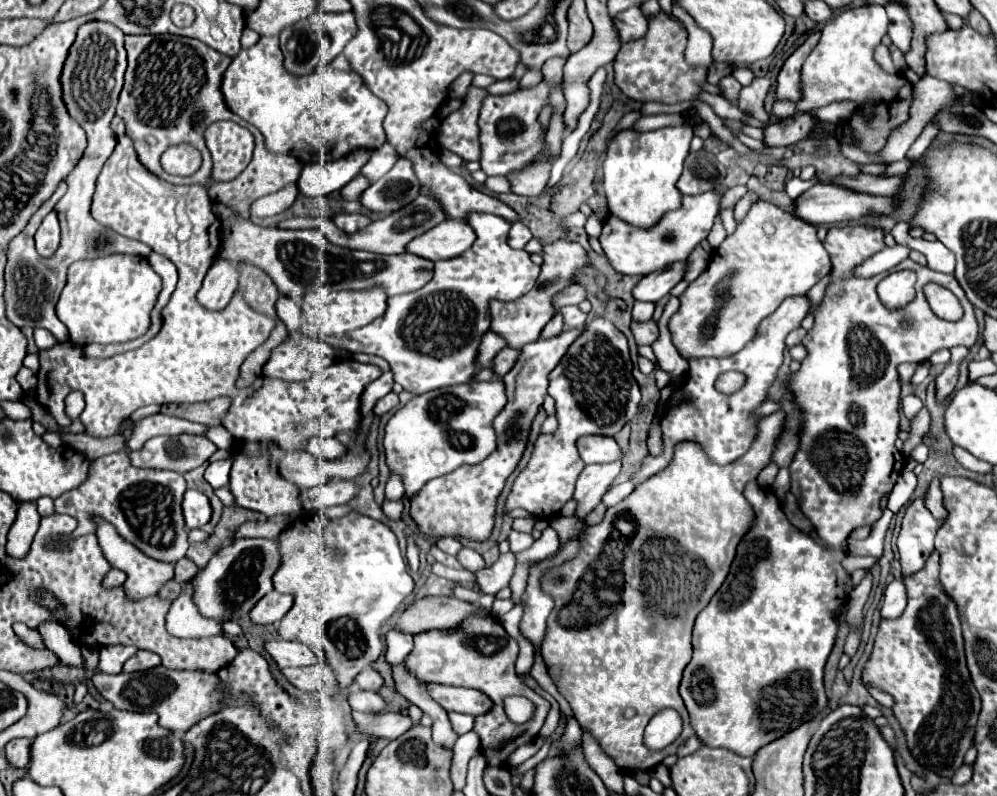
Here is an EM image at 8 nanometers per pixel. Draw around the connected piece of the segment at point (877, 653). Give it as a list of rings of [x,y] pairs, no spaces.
[[[934,550],[928,556],[922,570],[904,578],[906,592],[908,592],[908,606],[900,618],[880,622],[874,650],[862,670],[862,682],[864,686],[870,688],[876,686],[878,690],[894,698],[892,712],[904,730],[910,754],[934,774],[952,778],[952,774],[962,766],[966,750],[972,746],[974,726],[980,712],[980,696],[966,668],[962,630],[960,630],[956,604],[950,596],[946,596],[938,580],[938,564],[940,564],[940,554]]]

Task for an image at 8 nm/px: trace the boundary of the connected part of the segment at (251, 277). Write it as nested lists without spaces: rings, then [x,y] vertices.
[[[240,264],[240,290],[244,290],[246,300],[252,308],[270,314],[276,318],[274,312],[274,304],[278,298],[278,290],[276,284],[272,284],[270,276],[266,272],[262,272],[260,268],[248,266],[248,264]]]

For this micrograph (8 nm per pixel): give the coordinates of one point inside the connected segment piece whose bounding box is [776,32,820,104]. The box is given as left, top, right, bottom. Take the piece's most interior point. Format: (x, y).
(788, 85)

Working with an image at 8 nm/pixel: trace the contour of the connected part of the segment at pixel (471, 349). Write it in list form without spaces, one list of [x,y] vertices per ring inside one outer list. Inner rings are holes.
[[[470,212],[466,220],[478,236],[472,248],[462,256],[436,262],[434,278],[424,288],[390,298],[384,316],[368,324],[368,328],[326,342],[352,354],[366,352],[382,356],[390,364],[394,380],[412,394],[472,382],[478,372],[476,360],[482,336],[490,330],[488,302],[492,298],[516,300],[530,292],[540,266],[530,260],[526,250],[512,250],[506,244],[508,220],[484,212]],[[406,324],[412,328],[404,328]]]

